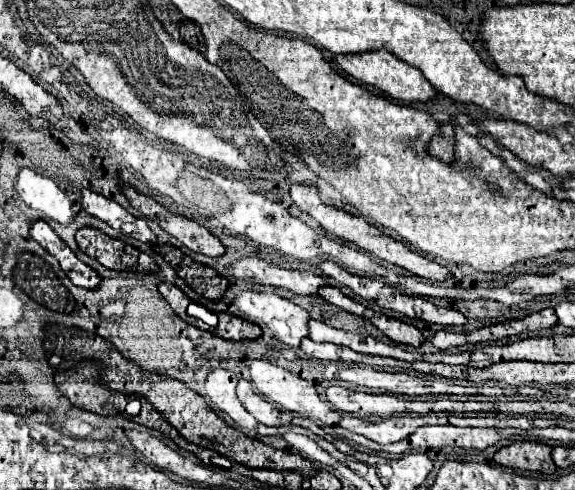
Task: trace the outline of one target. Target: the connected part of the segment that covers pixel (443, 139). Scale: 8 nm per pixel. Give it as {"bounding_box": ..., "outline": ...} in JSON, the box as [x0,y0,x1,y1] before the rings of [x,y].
{"bounding_box":[430,124,452,162],"outline":[[[446,124],[442,134],[430,142],[430,154],[442,158],[444,162],[452,160],[452,126]]]}

